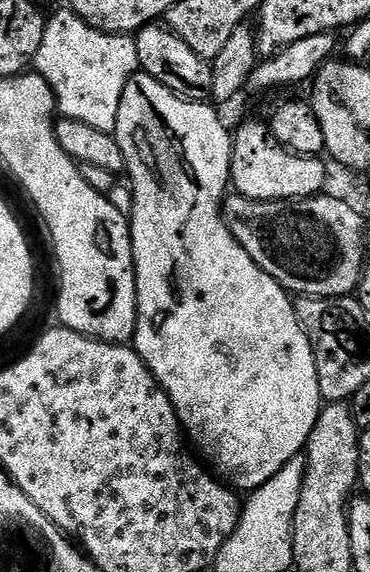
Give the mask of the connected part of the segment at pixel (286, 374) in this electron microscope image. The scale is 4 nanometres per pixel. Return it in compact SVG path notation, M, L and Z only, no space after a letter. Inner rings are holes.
M137 71L134 76L128 80L126 83L126 91L122 91L122 103L118 103L118 123L116 124L114 136L118 143L118 147L124 152L124 168L126 170L126 177L129 177L127 180L130 182L130 188L132 190L132 211L130 214L130 224L132 226L132 266L136 268L136 336L134 338L134 348L138 356L146 363L146 367L154 375L154 379L166 391L166 395L170 399L170 403L178 415L183 432L190 438L191 444L193 446L196 444L197 447L216 464L217 470L215 469L215 472L219 474L231 488L237 491L251 491L258 487L262 487L270 479L274 479L274 475L278 475L278 471L282 471L282 467L286 467L286 463L290 463L290 459L299 457L305 452L310 435L314 431L314 423L320 418L322 398L320 396L320 388L318 387L316 357L312 354L312 344L309 343L308 336L304 333L304 328L301 327L300 320L296 317L296 306L293 298L290 296L288 290L279 285L268 272L262 267L258 267L258 263L254 263L254 259L250 259L250 255L246 255L246 251L238 243L238 239L234 239L234 235L224 226L222 206L224 204L224 198L229 192L232 179L233 134L230 132L230 129L224 126L223 119L220 118L210 106L211 104L202 101L187 101L185 97L180 97L174 91L170 91L170 87L158 83L158 79L154 79L151 75L143 71Z

